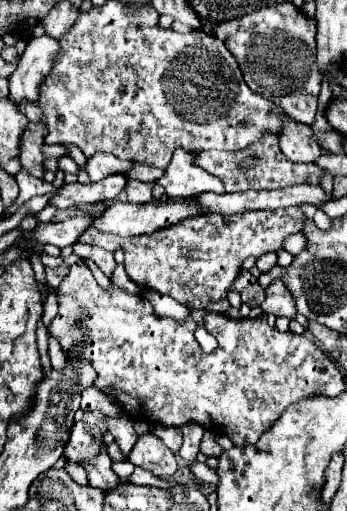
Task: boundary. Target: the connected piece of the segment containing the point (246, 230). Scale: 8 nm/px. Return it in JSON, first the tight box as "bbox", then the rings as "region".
{"bbox":[79,207,305,309],"region":[[[299,207],[275,209],[275,211],[249,211],[241,215],[199,215],[171,225],[171,229],[161,229],[159,233],[149,233],[143,237],[121,239],[117,235],[99,233],[97,229],[87,229],[79,241],[97,245],[101,249],[113,251],[117,247],[125,249],[125,271],[143,289],[157,291],[161,295],[171,295],[189,309],[205,309],[209,303],[227,297],[229,287],[237,279],[243,261],[249,255],[263,255],[269,251],[281,251],[283,241],[299,233],[305,225],[305,215]]]}

